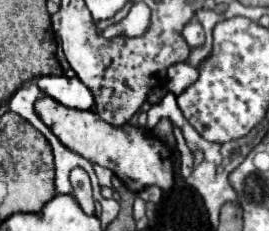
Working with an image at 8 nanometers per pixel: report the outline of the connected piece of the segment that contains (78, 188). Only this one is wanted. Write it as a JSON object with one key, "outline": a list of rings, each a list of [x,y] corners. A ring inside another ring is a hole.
{"outline":[[[77,167],[71,171],[71,185],[73,185],[73,197],[77,199],[77,203],[81,205],[81,209],[91,215],[93,213],[93,193],[91,193],[91,181],[89,181],[89,175]]]}

